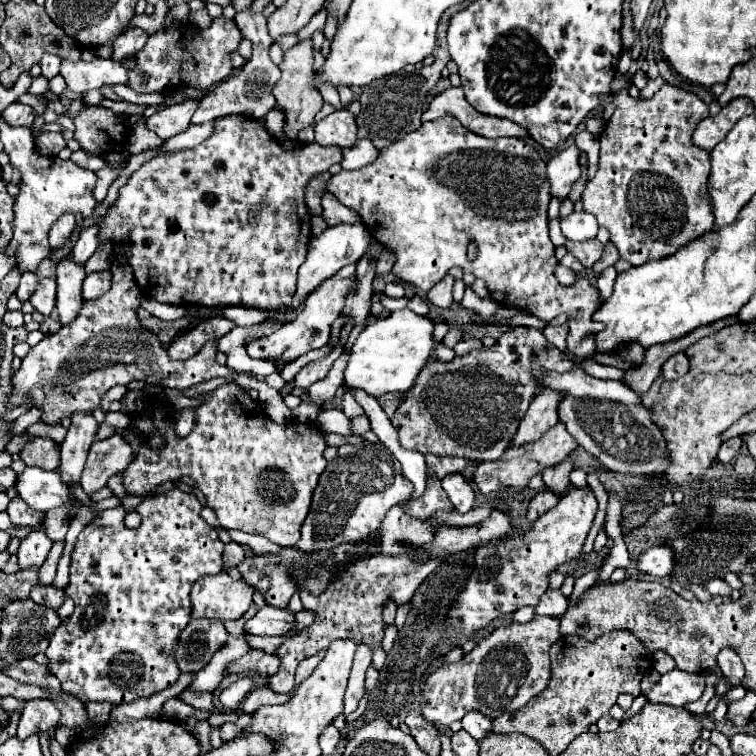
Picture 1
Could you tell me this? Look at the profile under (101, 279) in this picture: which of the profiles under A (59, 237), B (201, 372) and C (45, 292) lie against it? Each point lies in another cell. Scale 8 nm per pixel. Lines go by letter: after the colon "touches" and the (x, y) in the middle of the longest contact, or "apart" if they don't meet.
A: apart
B: touches (106, 291)
C: apart

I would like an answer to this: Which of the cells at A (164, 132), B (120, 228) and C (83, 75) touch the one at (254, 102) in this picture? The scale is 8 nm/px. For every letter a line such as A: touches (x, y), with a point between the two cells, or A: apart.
A: touches (195, 110)
B: touches (237, 114)
C: apart

